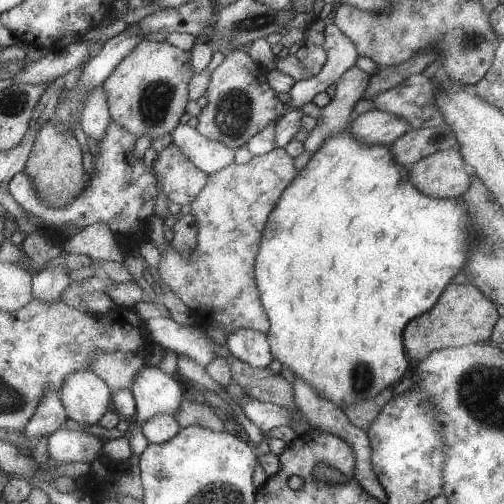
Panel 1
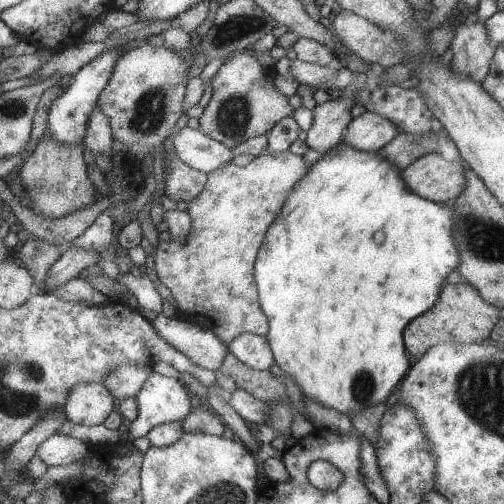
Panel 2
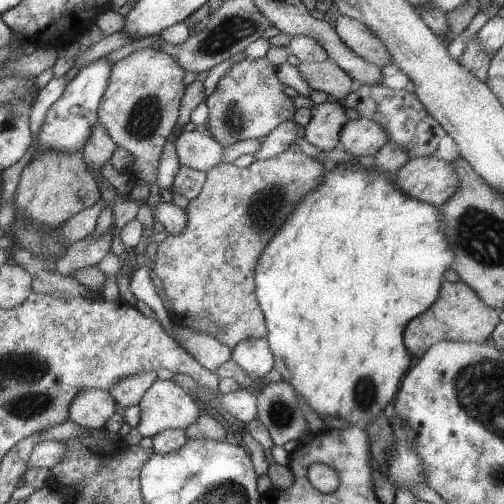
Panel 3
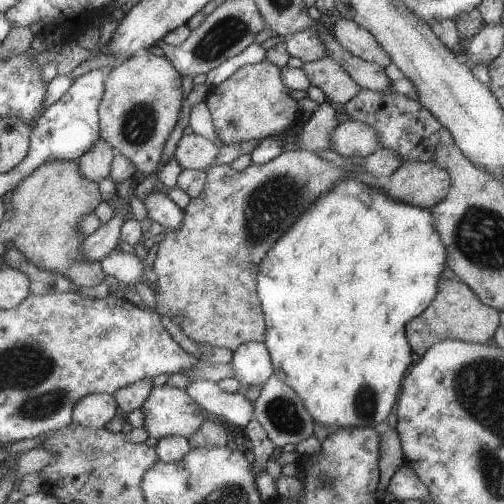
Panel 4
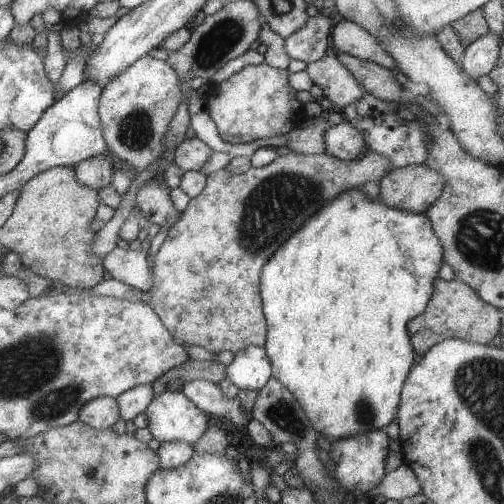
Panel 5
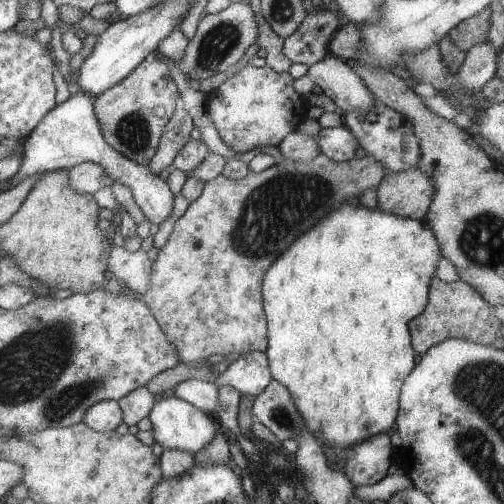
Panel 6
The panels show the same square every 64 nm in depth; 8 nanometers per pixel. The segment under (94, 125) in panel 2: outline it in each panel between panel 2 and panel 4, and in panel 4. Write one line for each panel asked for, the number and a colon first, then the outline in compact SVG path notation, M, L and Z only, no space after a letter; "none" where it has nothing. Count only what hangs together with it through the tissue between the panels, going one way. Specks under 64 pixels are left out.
3: M99 120L99 124L95 126L93 134L91 134L91 140L87 142L83 154L85 154L85 160L89 162L89 168L91 172L93 170L99 170L117 150L117 142L113 140L113 136L109 134L107 126Z
4: M101 138L101 142L95 144L91 148L91 152L81 158L81 172L87 178L99 182L101 178L109 176L111 162L117 154L119 154L119 150L115 150L115 146L107 138Z

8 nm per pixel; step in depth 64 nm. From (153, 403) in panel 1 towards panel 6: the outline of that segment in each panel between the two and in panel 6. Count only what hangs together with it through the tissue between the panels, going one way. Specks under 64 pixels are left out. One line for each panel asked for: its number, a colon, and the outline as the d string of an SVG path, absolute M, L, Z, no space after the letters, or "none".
2: M153 372L149 376L149 380L145 382L145 386L141 388L137 400L137 408L139 408L139 414L133 422L127 422L129 424L129 440L127 438L121 438L115 448L117 448L117 454L119 456L129 456L133 454L135 446L131 440L139 440L139 438L147 438L149 432L161 424L169 424L169 422L185 422L185 418L191 414L191 400L189 400L189 390L185 388L185 384L179 380L179 378L167 378L167 376L161 376L157 372Z
3: M157 380L153 388L147 390L139 406L143 408L143 418L137 432L143 438L153 438L155 434L171 428L189 430L189 426L205 414L195 404L195 396L183 390L175 380Z
4: M169 384L155 386L143 410L147 416L143 428L155 440L173 434L191 438L205 422L205 408L187 390Z
5: M163 392L153 398L153 404L147 408L149 414L149 430L153 438L161 444L165 442L189 442L197 444L209 426L209 416L199 404L189 400L189 396L181 392Z
6: M179 396L163 398L159 404L155 404L151 412L151 422L155 432L155 442L163 450L185 450L191 452L193 456L197 456L197 452L201 452L207 444L211 444L213 438L219 434L211 414L205 414L203 410L195 408L187 400L181 400Z

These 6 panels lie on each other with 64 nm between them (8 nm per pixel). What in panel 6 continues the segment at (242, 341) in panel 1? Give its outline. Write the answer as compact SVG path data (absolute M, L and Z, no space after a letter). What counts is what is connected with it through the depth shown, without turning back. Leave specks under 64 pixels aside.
M267 352L241 354L217 380L215 386L233 386L243 396L253 396L255 400L271 386L273 370Z

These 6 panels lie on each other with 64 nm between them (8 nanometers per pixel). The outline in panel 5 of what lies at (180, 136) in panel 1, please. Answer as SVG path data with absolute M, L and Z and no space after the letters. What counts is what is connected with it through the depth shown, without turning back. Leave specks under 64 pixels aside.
M197 136L187 138L177 148L175 166L181 168L183 172L201 172L213 154L215 154L215 150L207 142L203 142L201 138L197 138Z

